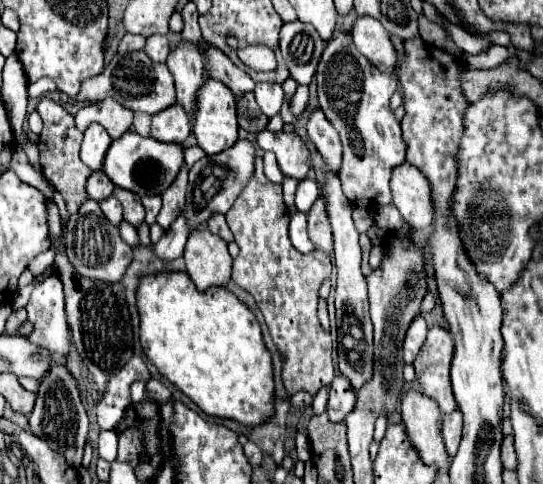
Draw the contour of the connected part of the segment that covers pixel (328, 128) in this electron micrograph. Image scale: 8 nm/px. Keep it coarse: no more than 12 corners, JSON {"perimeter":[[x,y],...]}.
{"perimeter":[[312,111],[308,135],[326,167],[338,175],[342,143],[338,131]]}

